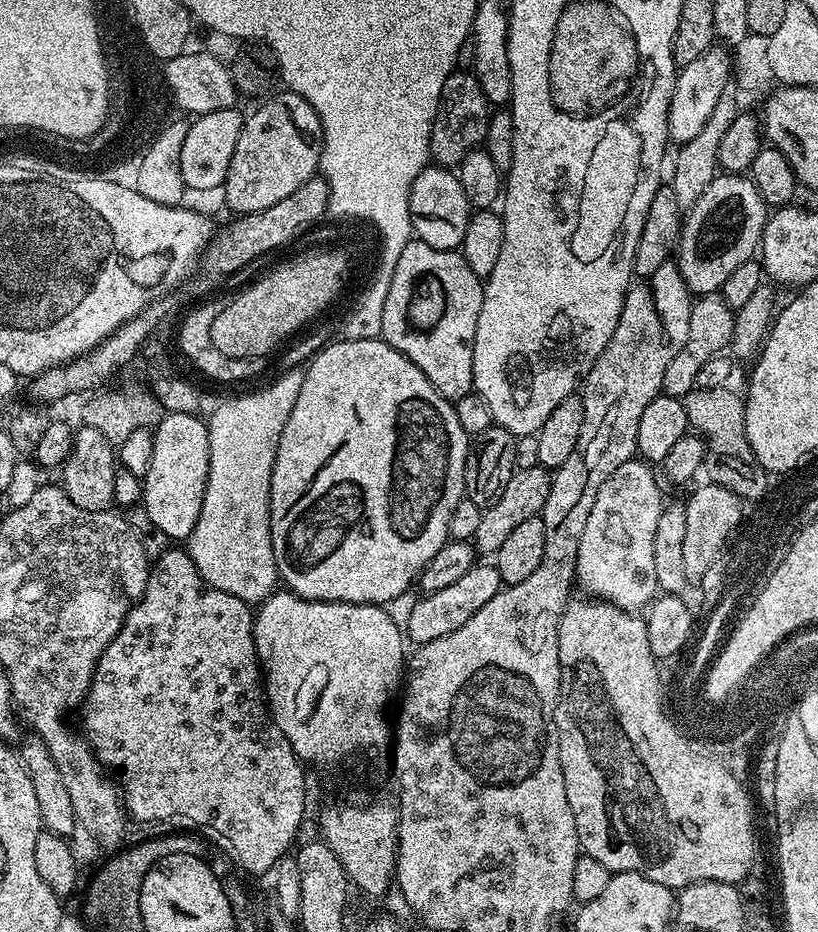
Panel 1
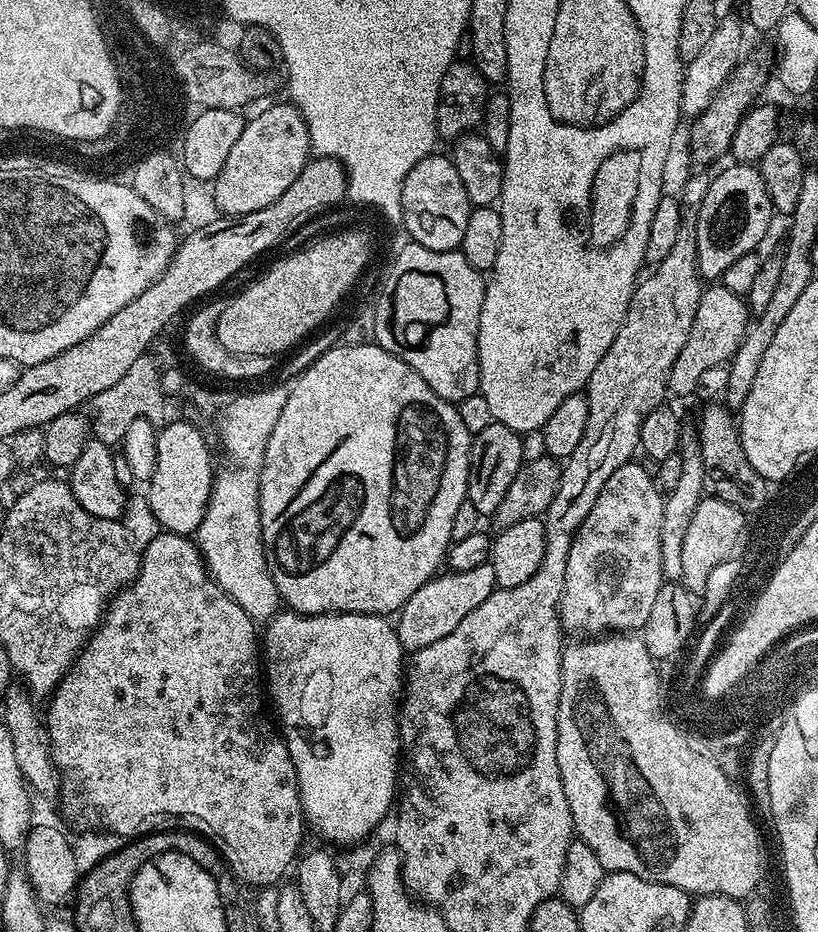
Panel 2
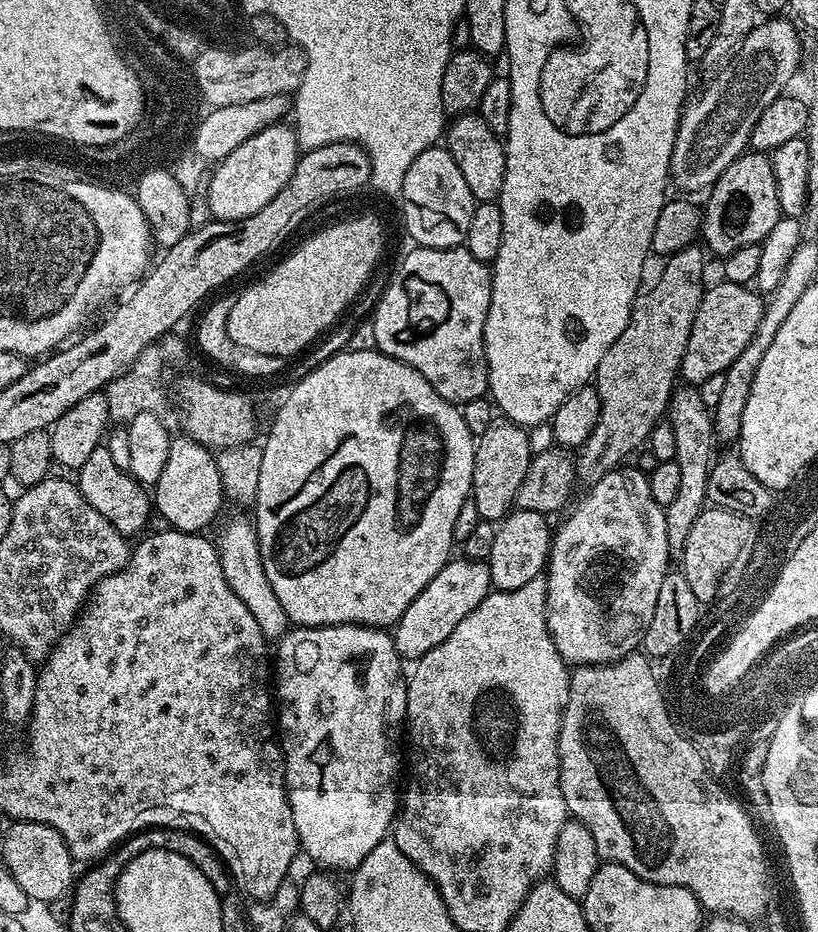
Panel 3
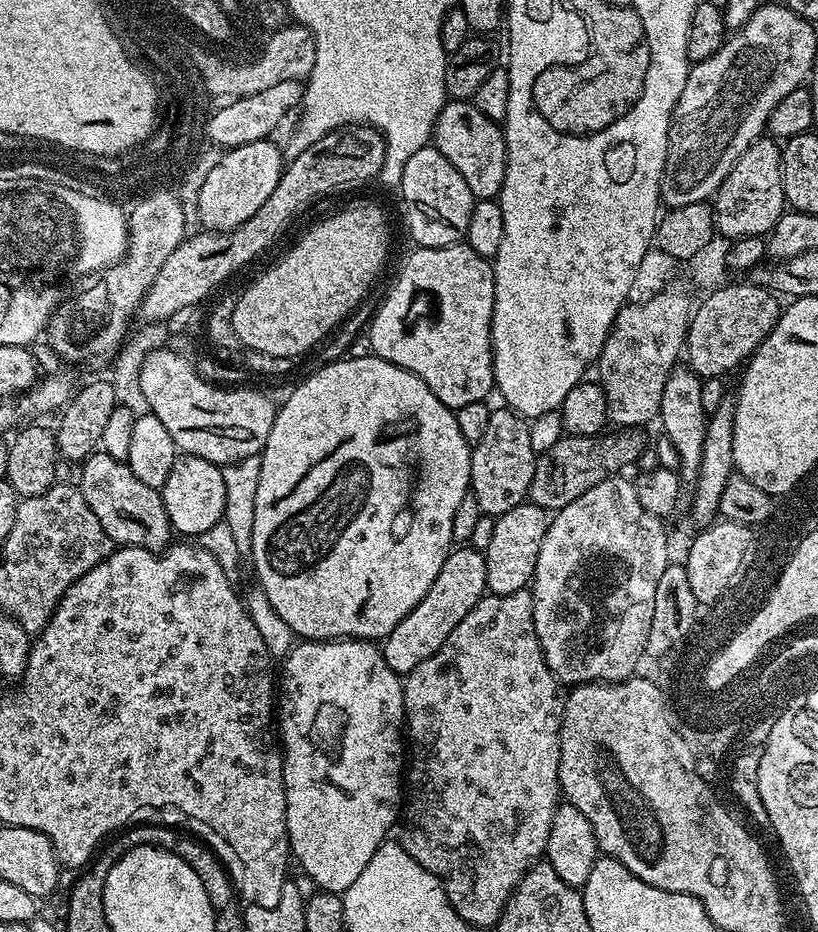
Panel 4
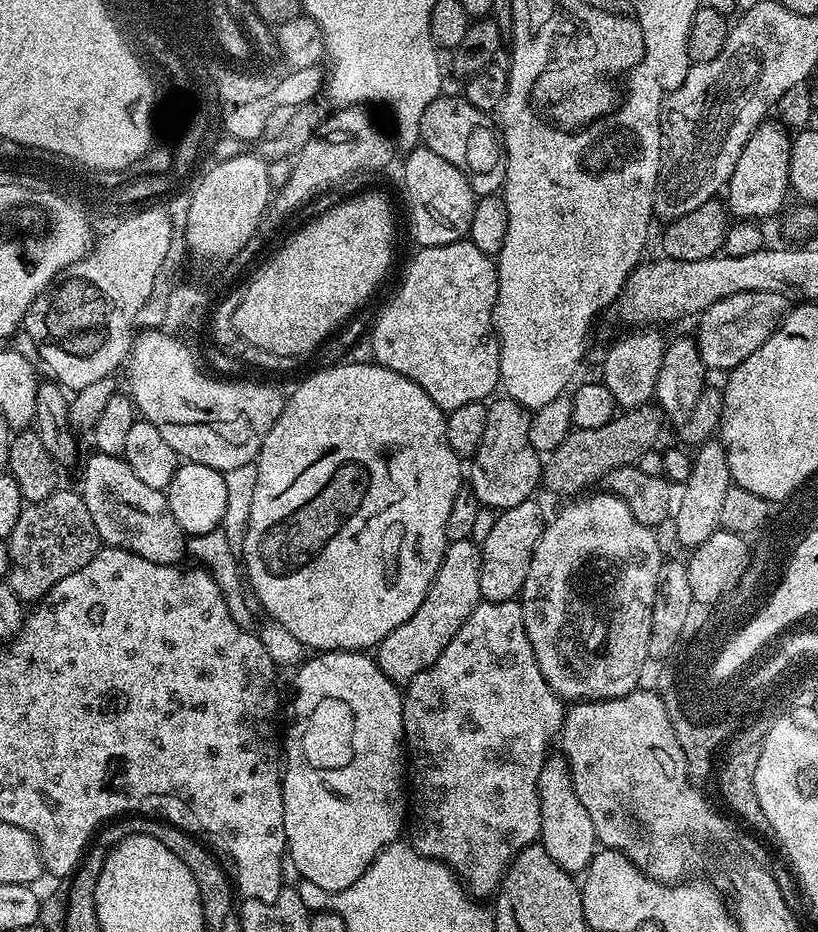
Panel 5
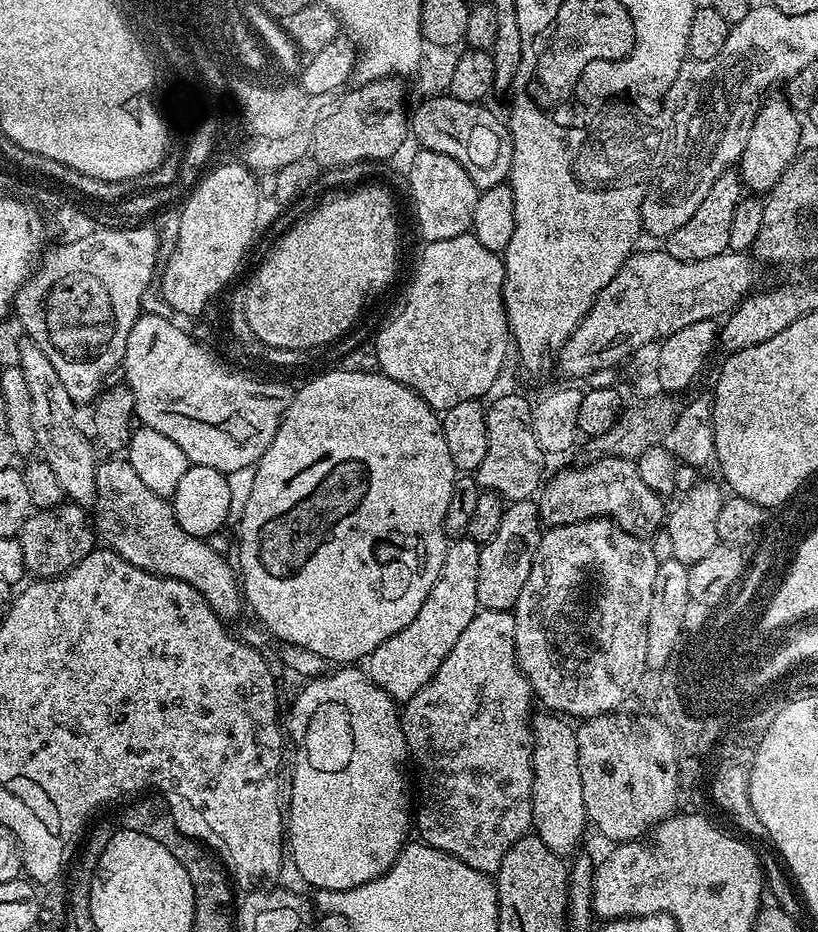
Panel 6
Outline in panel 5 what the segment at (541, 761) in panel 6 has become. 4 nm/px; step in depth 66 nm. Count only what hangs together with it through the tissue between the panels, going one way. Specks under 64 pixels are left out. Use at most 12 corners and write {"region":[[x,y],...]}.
{"region":[[563,755],[540,775],[540,845],[582,874],[598,850]]}

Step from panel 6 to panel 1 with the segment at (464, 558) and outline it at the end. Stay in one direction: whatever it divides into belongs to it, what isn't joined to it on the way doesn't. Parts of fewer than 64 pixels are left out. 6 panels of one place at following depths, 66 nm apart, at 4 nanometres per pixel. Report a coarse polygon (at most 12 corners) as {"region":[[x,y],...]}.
{"region":[[477,562],[408,612],[413,645],[458,630],[498,594],[495,563]]}

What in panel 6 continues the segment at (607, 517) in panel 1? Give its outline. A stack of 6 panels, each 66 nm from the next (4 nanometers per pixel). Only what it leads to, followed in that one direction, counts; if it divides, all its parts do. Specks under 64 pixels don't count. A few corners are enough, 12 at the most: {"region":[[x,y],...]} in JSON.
{"region":[[607,518],[549,527],[516,661],[545,709],[636,696],[660,560]]}

